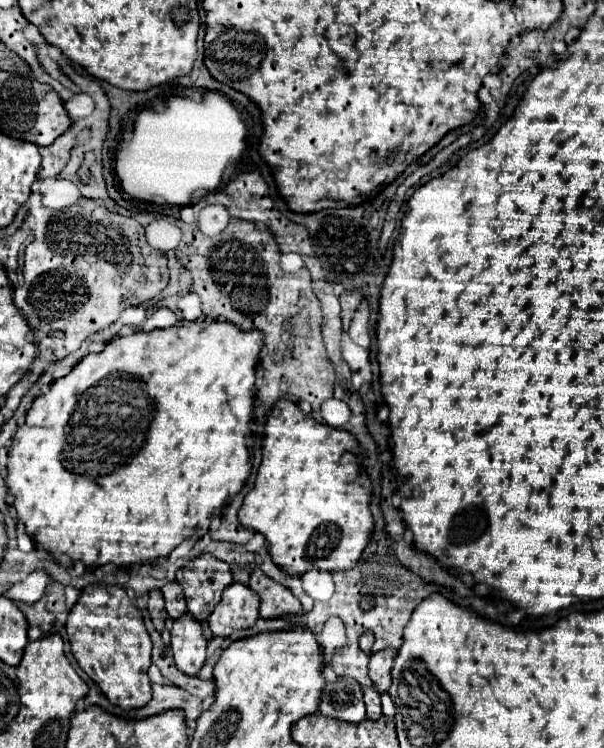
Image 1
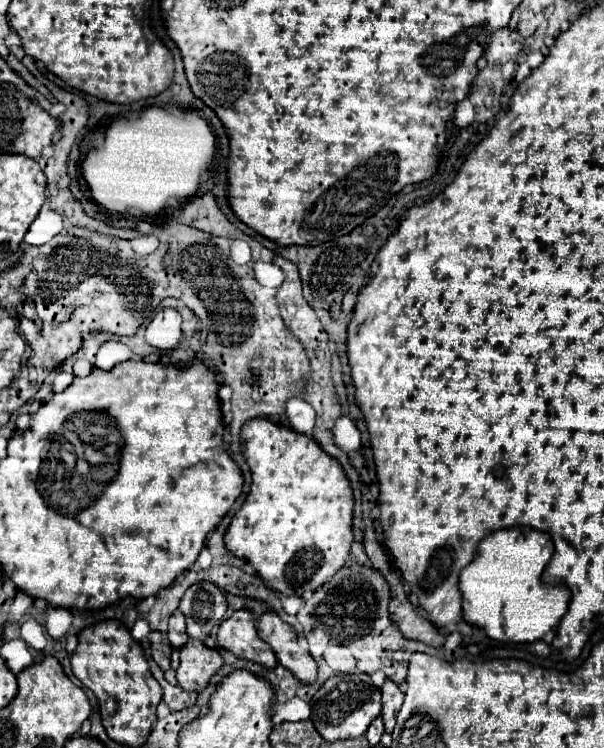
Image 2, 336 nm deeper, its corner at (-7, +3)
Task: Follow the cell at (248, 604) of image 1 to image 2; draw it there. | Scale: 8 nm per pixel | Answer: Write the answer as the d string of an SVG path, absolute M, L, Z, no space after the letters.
M248 608L236 610L220 624L218 644L224 650L234 652L238 658L250 658L268 668L274 668L276 664L272 648L258 636L254 614Z

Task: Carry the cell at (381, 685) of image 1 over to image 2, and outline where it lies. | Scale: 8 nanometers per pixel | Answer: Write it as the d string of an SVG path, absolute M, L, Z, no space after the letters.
M386 678L384 686L382 686L382 718L384 718L384 728L386 732L392 732L396 726L396 716L400 712L404 694L400 692L398 684L392 682L390 678Z

